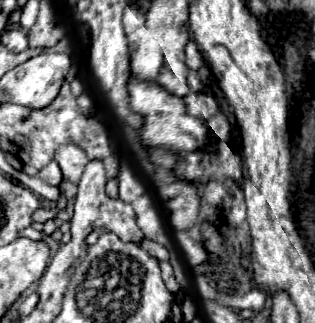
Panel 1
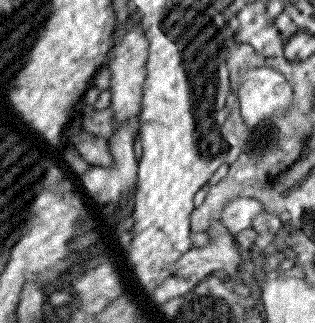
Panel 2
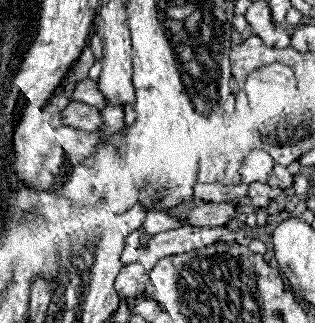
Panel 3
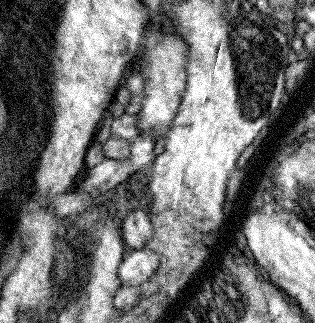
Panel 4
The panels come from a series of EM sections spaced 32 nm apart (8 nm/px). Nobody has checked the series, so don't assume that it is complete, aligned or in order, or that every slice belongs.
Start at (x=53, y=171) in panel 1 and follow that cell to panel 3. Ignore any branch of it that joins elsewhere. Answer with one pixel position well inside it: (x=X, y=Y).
(x=282, y=178)

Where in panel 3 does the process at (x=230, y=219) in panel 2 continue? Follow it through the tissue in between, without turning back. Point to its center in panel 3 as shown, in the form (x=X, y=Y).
(x=258, y=169)

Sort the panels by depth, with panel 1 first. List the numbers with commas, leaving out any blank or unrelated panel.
1, 2, 4, 3

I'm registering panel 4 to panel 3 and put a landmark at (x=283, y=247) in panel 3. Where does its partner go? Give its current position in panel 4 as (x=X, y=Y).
(x=255, y=236)

